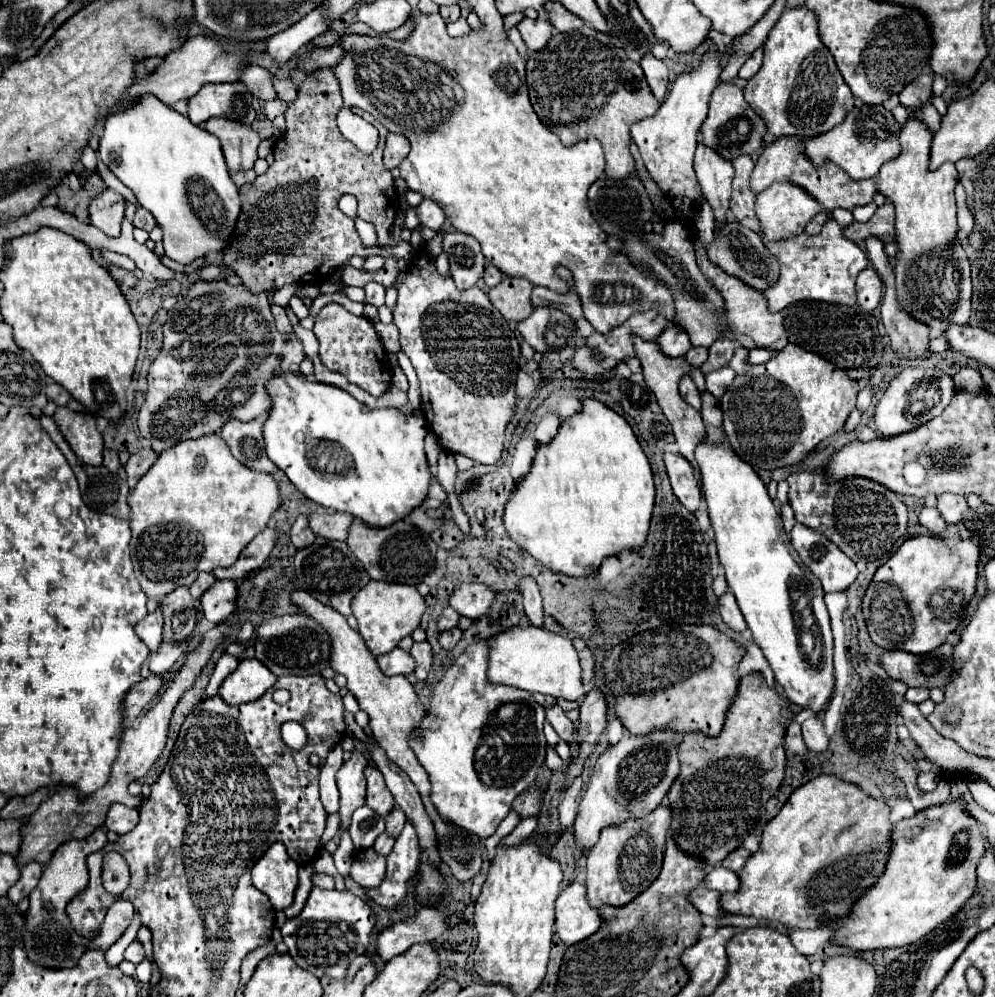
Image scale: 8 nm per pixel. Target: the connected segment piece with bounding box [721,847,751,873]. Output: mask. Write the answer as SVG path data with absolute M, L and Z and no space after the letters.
M737 847L731 855L727 855L727 859L723 859L723 867L727 867L727 869L733 869L733 871L741 871L743 869L743 865L747 863L747 859L751 857L751 853L747 851L747 849L743 849L743 847Z

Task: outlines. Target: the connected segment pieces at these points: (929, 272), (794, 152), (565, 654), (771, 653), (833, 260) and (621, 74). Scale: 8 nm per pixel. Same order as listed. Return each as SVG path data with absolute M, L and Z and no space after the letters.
M915 115L899 131L901 153L885 163L879 171L879 191L893 201L897 219L897 295L903 309L915 319L945 331L947 323L967 323L971 313L971 271L963 247L957 243L955 217L955 185L957 169L953 163L943 163L939 169L929 169L933 131Z
M779 137L775 143L767 145L753 169L751 175L751 189L755 193L761 193L763 189L767 189L771 183L779 181L779 179L791 179L793 183L799 183L805 187L807 193L815 195L815 199L819 199L819 203L823 203L825 211L831 211L835 207L843 207L843 209L853 209L855 205L865 205L871 201L873 193L875 193L875 185L873 181L853 181L843 169L839 169L835 163L823 163L823 165L815 165L803 151L805 147L805 139L801 137Z
M535 625L511 627L491 639L487 677L493 683L511 685L529 693L553 695L555 699L563 697L569 701L581 701L585 695L579 655L571 639Z
M703 439L695 449L695 459L701 471L701 491L709 509L709 519L715 531L715 545L719 563L725 569L727 585L737 599L737 605L753 633L753 641L767 657L775 681L783 687L785 697L801 707L819 711L833 691L833 635L829 627L829 613L823 603L823 589L819 579L805 573L789 551L789 537L783 529L781 515L773 505L767 485L757 471L737 457L727 441L709 443Z
M827 217L817 235L801 233L781 241L763 239L763 243L781 267L775 285L761 291L769 303L769 311L781 311L797 301L825 301L849 307L857 303L855 279L867 267L867 255L857 243L843 237L843 227L833 217Z
M585 25L581 29L575 29L573 33L555 33L551 37L551 43L543 51L531 53L527 61L527 87L529 97L535 113L539 115L541 123L545 123L563 145L573 145L581 139L595 137L601 141L605 159L607 159L607 177L623 179L635 173L635 161L629 151L631 143L631 125L639 119L653 117L659 109L659 101L651 93L651 87L643 75L643 69L639 63L631 61L625 51L611 39L611 35L595 31L591 25Z

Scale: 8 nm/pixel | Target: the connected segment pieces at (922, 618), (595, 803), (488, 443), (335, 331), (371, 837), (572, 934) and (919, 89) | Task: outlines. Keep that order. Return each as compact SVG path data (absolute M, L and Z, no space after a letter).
M919 535L907 539L895 555L877 569L873 583L869 585L863 597L863 615L867 621L867 629L871 641L887 651L899 649L907 653L929 653L947 641L947 635L957 629L961 619L965 617L967 605L975 595L977 587L977 563L979 563L979 547L971 539L959 539L955 545L947 545L943 537L935 535Z
M655 729L647 735L625 735L599 755L589 787L579 801L579 813L573 825L581 849L593 847L603 827L619 825L627 817L645 817L663 803L679 775L677 739L679 735L671 729Z
M423 247L415 257L417 261L409 265L407 279L399 283L393 323L401 333L401 351L411 359L421 381L421 411L425 413L425 419L443 449L467 455L483 465L493 465L501 457L505 441L503 433L515 409L515 371L519 359L517 337L479 287L465 291L457 289L451 277L441 277L437 273L435 259L427 255Z
M327 303L315 319L313 333L319 341L319 359L329 371L345 375L349 383L355 383L373 397L381 397L391 387L391 363L373 323L367 317L357 317L339 303Z
M363 805L353 813L351 819L351 839L359 851L373 847L375 839L385 831L385 819L377 815L371 807Z
M573 881L567 885L555 901L557 937L565 945L575 945L591 937L603 925L603 917L595 907L587 903L585 885Z
M919 75L919 79L915 79L915 83L909 83L899 93L901 105L907 107L907 109L911 109L911 111L917 111L919 107L923 107L933 97L931 83L933 83L931 75Z

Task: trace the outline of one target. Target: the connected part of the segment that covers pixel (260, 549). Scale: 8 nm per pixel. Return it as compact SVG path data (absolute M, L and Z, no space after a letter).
M265 527L259 535L255 535L255 539L241 551L239 559L235 561L235 565L231 567L219 567L215 569L215 577L217 579L241 579L243 575L247 575L247 571L253 571L257 567L261 567L265 563L265 559L269 557L271 549L277 543L277 529L275 527Z

